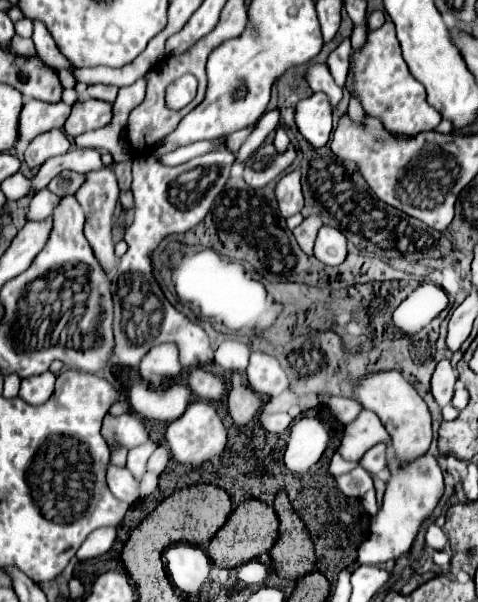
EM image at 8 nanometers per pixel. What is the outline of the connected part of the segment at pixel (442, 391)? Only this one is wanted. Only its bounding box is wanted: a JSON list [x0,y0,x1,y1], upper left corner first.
[432,360,456,406]

